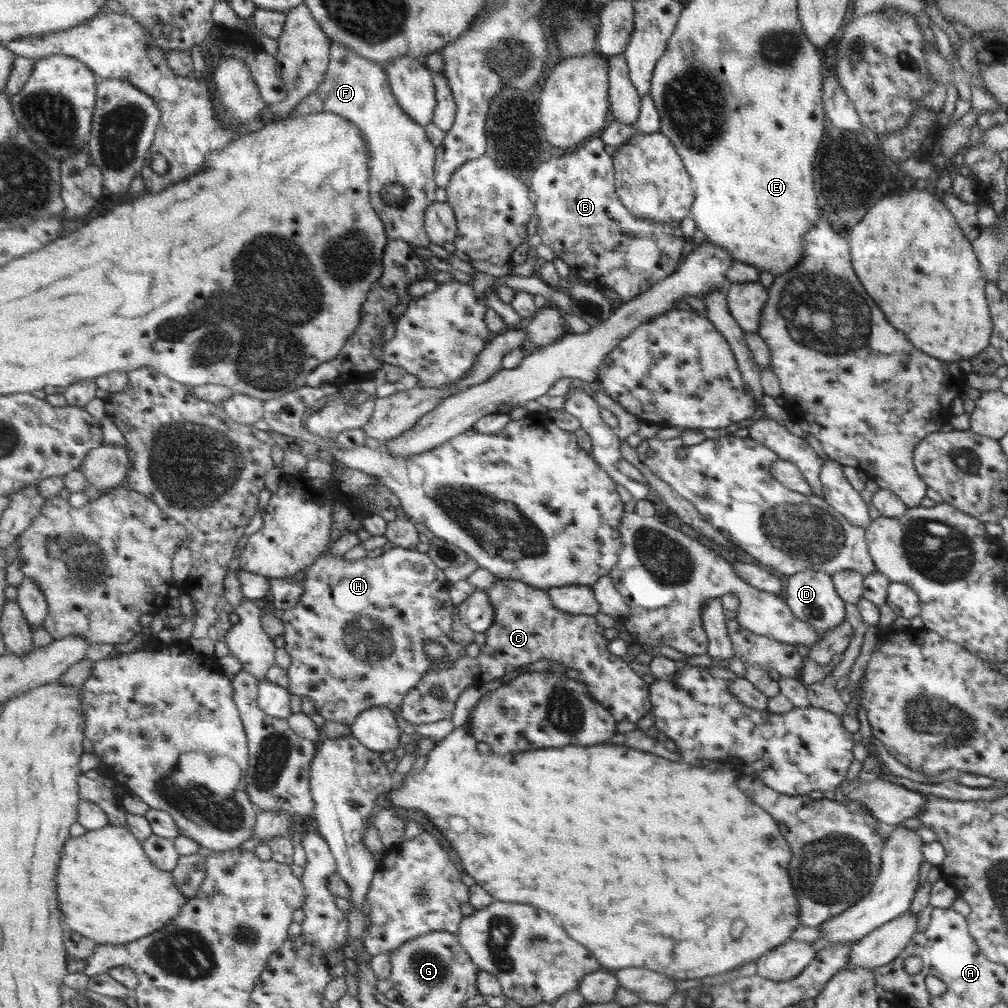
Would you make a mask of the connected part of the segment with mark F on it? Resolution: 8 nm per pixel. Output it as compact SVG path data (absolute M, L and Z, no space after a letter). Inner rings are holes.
M330 40L332 62L329 66L324 84L317 89L310 98L301 102L301 105L290 116L306 116L307 114L321 114L331 112L339 114L355 123L365 141L368 142L370 166L370 198L377 214L380 214L388 232L388 238L404 240L417 248L429 248L431 240L425 230L426 210L437 202L435 198L437 147L428 137L425 127L409 117L400 106L393 94L392 84L382 65L354 52L352 48L344 46L342 42Z

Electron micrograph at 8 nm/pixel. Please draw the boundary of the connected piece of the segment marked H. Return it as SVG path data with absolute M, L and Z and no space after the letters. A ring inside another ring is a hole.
M346 502L338 503L334 512L335 525L328 550L304 572L304 579L299 582L305 592L301 595L301 601L282 615L285 624L284 648L292 656L292 664L288 670L288 689L299 697L307 696L313 700L321 716L348 727L355 724L356 718L359 718L364 710L386 706L396 714L403 732L408 735L415 732L421 738L429 738L438 744L456 729L451 724L451 719L429 724L412 723L401 714L401 704L411 689L420 684L425 674L432 673L433 670L449 670L455 666L455 662L466 656L465 648L452 639L455 604L449 595L448 587L451 583L445 578L444 570L437 566L427 553L409 550L407 547L396 546L378 558L351 560L343 555L336 555L336 543L345 535L357 533L361 516L353 514L349 503ZM429 639L441 641L448 649L448 658L445 661L433 662L428 658L424 644Z

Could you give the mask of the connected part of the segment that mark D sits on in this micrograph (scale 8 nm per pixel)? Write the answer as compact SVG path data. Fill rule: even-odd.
M805 569L788 576L785 584L785 604L797 619L811 625L819 638L826 630L845 620L844 602L835 593L831 576L817 570Z

